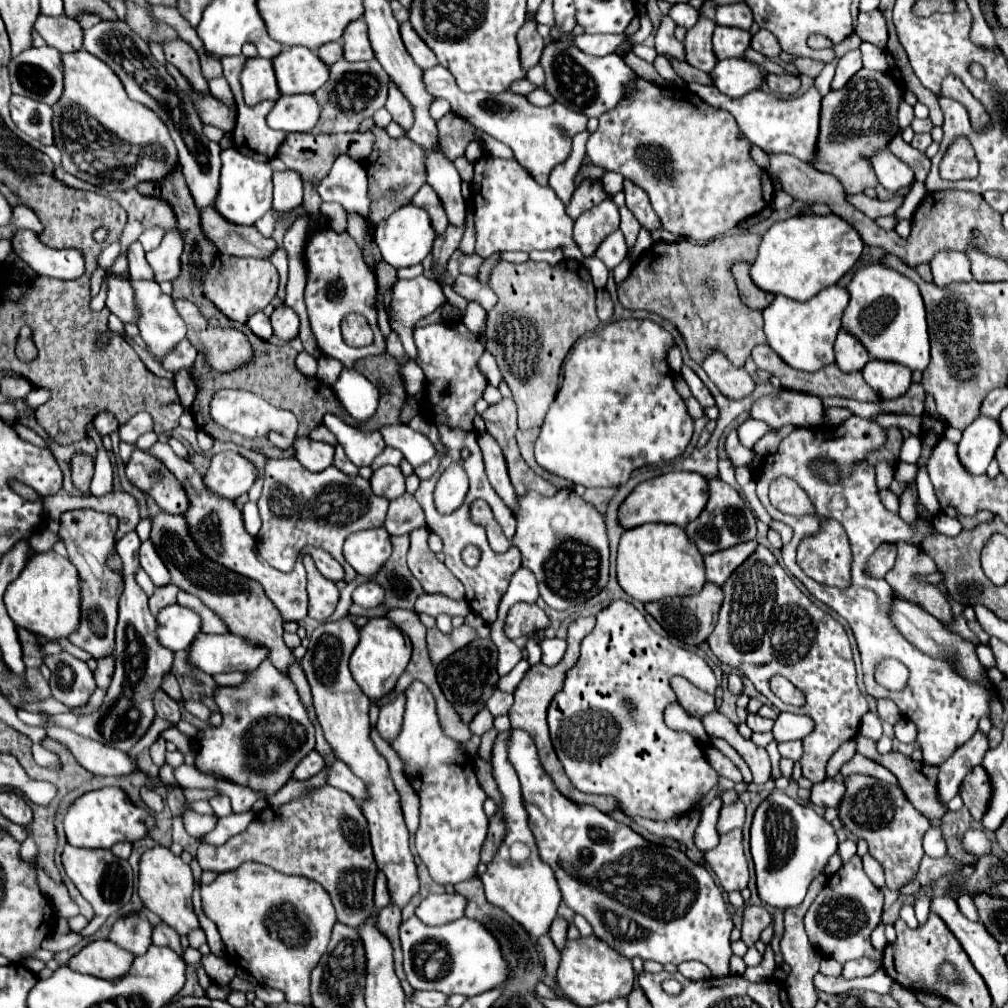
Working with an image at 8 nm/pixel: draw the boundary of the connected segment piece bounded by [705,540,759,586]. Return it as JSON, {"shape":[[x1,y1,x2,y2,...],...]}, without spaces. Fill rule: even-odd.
{"shape":[[743,542,739,546,733,546,731,550,721,550,719,554,707,554,705,556,705,578,711,584,723,586,723,582,731,576,731,572,743,564,751,552,755,552,759,542]]}

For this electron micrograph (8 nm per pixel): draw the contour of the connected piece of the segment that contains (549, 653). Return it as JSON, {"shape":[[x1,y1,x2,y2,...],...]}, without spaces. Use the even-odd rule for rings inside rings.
{"shape":[[545,638,541,642,541,650,543,650,543,656,541,656,541,662,547,664,547,666,557,666,561,660,563,660,563,654,565,654,565,640,559,640,559,638]]}

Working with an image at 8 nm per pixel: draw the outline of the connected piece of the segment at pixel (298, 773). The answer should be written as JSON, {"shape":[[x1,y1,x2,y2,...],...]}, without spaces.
{"shape":[[313,750,313,752,311,752,309,756,305,756,305,758,303,758,303,762,295,768,293,778,295,778,295,780,311,778,311,776,315,776,317,772,321,772,321,770,323,770,323,766,327,766,325,758,323,758,317,750]]}

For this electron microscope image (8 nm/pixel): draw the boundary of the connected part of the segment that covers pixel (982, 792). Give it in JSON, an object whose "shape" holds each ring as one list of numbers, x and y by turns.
{"shape":[[975,766,963,780,959,788,959,796,963,798,963,804,969,808,971,816,975,820,981,820,987,808,987,800,991,796,991,786,987,772,981,766]]}

